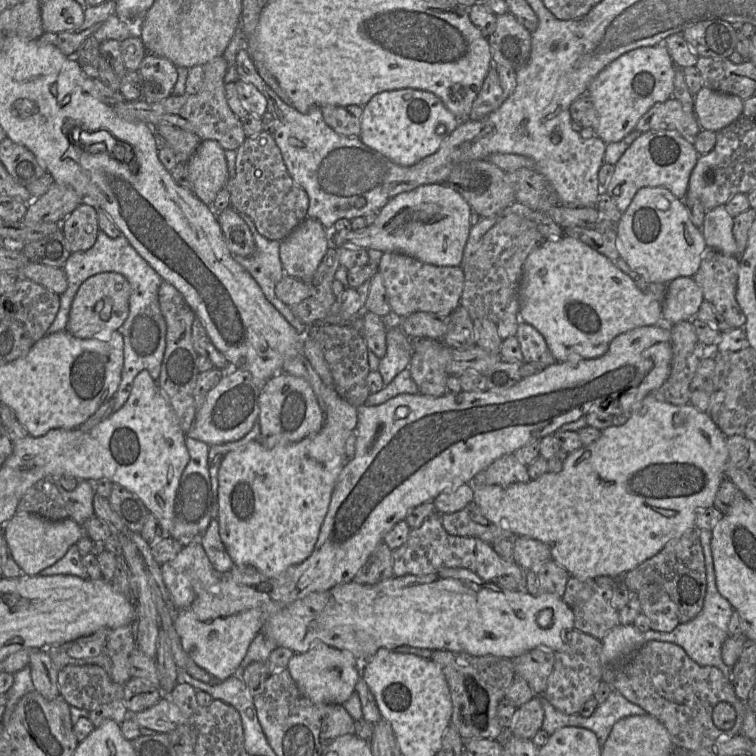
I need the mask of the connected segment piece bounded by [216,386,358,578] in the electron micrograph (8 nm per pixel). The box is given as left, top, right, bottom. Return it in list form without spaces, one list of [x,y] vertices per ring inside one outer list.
[[[325,386],[323,394],[320,396],[319,405],[324,414],[324,422],[321,430],[313,435],[302,439],[301,441],[280,444],[274,448],[264,447],[260,441],[251,441],[243,448],[228,452],[223,458],[218,472],[218,510],[216,519],[219,524],[219,533],[221,541],[230,555],[235,566],[249,566],[267,577],[278,577],[289,567],[299,564],[306,560],[314,550],[321,526],[328,512],[332,492],[337,479],[346,463],[345,442],[346,439],[355,433],[358,424],[358,411],[355,406],[343,399],[334,387]]]

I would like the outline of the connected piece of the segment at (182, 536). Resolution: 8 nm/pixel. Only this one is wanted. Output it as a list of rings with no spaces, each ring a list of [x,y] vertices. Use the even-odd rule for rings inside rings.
[[[186,437],[185,442],[190,461],[180,477],[179,487],[176,492],[174,521],[170,537],[187,545],[192,541],[200,542],[200,538],[213,519],[211,514],[213,492],[208,467],[209,445],[192,437]]]

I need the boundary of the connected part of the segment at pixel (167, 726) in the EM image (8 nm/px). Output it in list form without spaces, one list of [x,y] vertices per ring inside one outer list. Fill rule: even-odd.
[[[169,696],[162,698],[152,707],[138,713],[128,711],[128,716],[141,728],[157,733],[168,733],[180,725],[180,711]]]

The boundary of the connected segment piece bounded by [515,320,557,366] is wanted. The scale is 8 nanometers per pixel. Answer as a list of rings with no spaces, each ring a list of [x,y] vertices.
[[[520,320],[515,337],[520,344],[524,362],[539,362],[545,366],[557,362],[544,337],[531,325]]]

